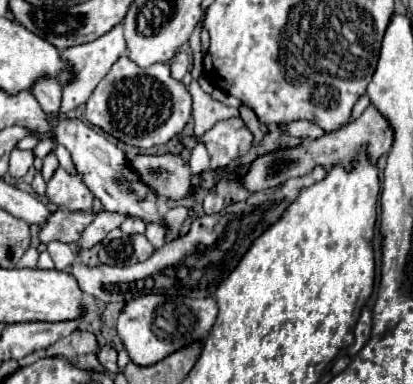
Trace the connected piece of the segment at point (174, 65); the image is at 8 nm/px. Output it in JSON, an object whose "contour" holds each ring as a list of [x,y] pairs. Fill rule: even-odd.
{"contour":[[[179,52],[177,56],[173,56],[173,60],[169,62],[169,68],[171,68],[171,76],[175,80],[183,80],[183,76],[187,74],[189,70],[189,56],[185,52]]]}

